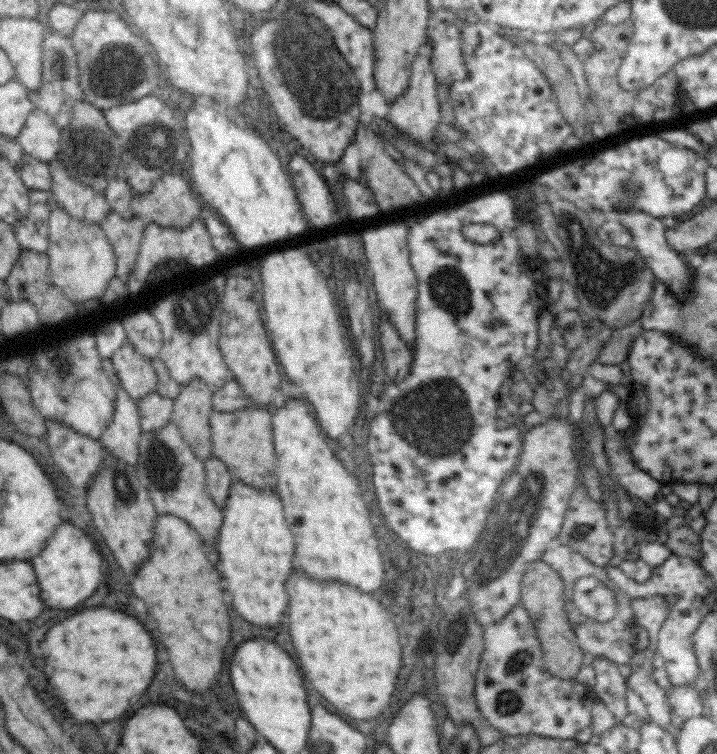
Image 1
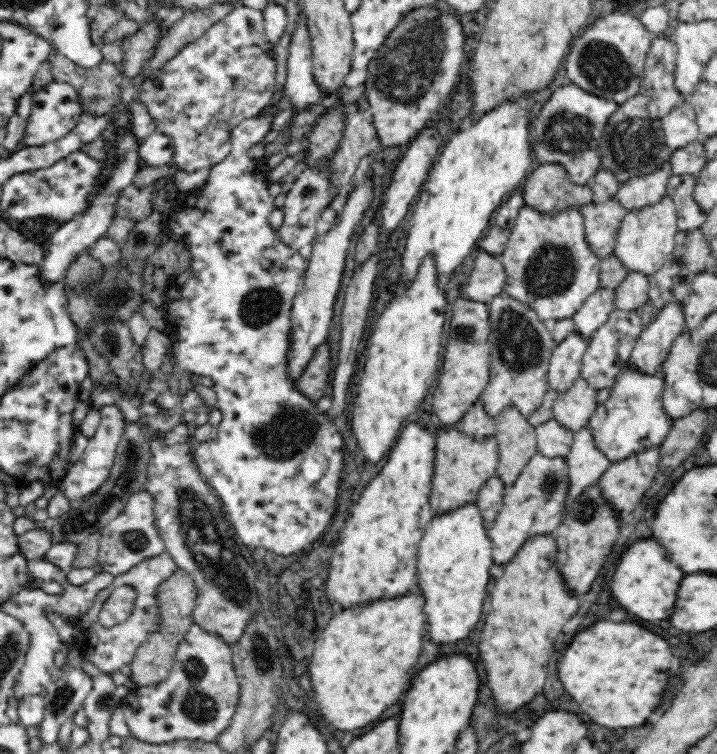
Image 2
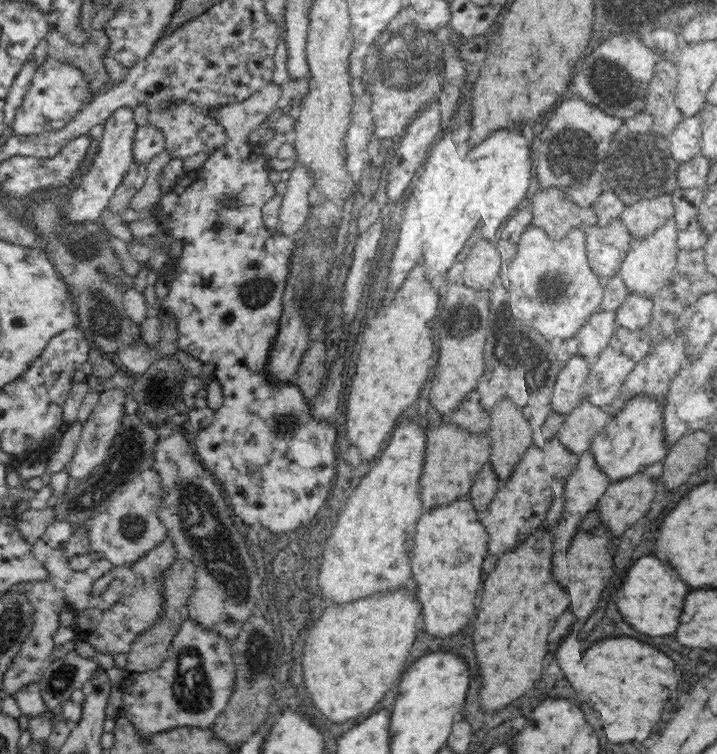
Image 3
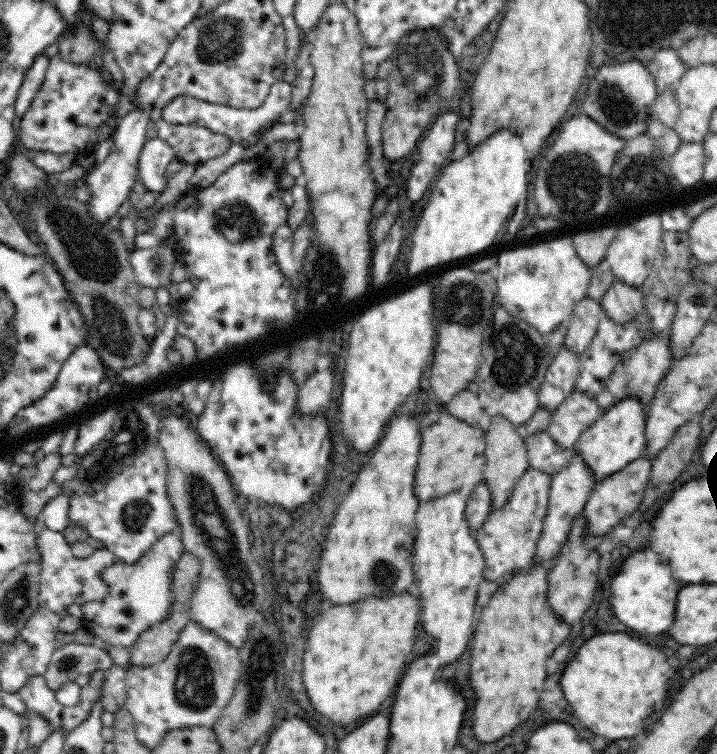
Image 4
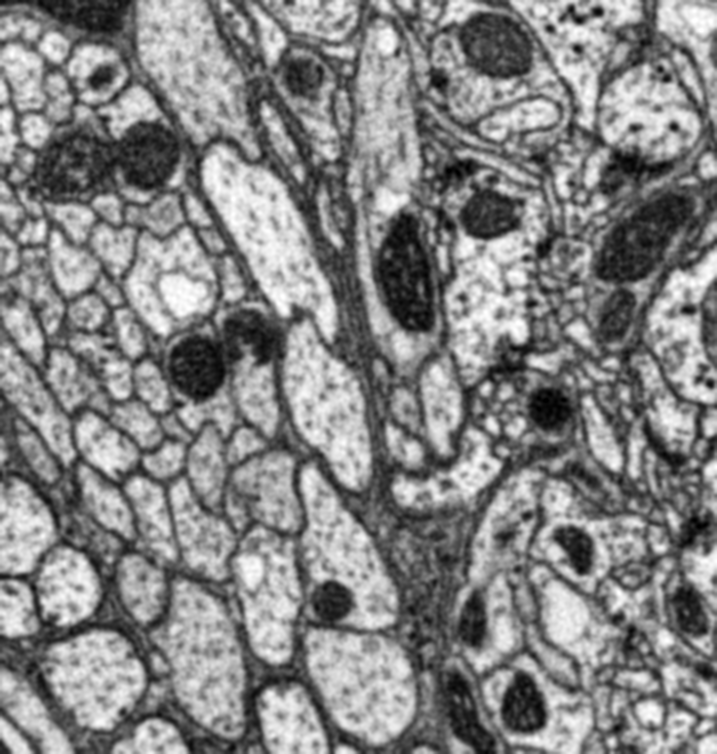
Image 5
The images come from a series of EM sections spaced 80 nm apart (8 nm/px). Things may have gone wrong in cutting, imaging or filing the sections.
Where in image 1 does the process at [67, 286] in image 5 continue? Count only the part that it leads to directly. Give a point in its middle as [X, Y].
[81, 261]

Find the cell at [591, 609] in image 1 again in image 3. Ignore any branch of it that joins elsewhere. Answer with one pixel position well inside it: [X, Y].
[64, 590]

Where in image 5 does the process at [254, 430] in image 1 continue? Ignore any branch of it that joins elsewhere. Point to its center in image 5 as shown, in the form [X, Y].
[267, 482]

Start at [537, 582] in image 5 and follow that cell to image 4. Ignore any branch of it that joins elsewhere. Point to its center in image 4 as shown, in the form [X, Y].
[138, 595]

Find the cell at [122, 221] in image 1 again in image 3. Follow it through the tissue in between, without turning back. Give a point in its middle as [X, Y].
[606, 246]

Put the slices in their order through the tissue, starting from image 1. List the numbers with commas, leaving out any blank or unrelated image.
1, 2, 3, 4, 5

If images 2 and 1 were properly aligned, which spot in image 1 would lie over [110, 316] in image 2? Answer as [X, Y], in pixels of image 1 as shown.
[601, 300]

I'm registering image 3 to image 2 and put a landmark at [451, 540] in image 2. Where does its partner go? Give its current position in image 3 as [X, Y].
[447, 526]

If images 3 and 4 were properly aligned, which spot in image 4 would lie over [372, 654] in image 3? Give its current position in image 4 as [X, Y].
[376, 648]

